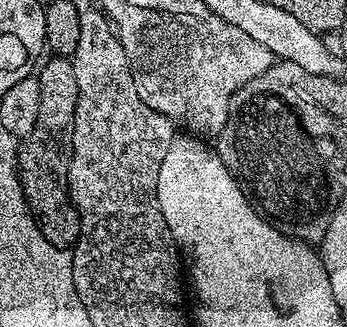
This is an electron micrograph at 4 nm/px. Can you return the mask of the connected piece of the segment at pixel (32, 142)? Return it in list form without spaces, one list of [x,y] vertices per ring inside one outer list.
[[[52,55],[47,59],[49,61],[45,60],[38,69],[42,91],[42,99],[38,106],[38,123],[34,123],[34,131],[30,131],[30,135],[26,135],[19,142],[16,151],[16,171],[20,174],[20,185],[24,188],[24,197],[28,200],[28,212],[36,218],[36,224],[40,226],[45,237],[55,245],[72,247],[80,237],[80,216],[72,196],[68,194],[68,172],[74,143],[74,115],[78,107],[78,79],[74,76],[74,67],[69,58]]]

